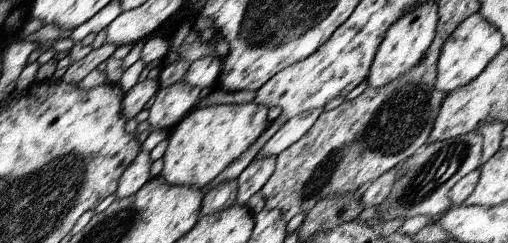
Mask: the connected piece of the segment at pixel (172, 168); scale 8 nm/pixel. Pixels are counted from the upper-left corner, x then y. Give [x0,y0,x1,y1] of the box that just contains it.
[160,102,269,190]

